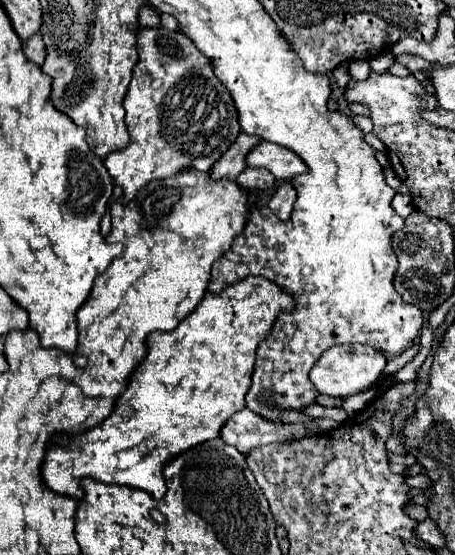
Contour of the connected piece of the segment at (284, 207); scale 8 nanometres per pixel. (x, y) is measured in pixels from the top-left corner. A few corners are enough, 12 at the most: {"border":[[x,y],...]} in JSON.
{"border":[[282,183],[268,207],[278,219],[288,221],[296,189]]}

